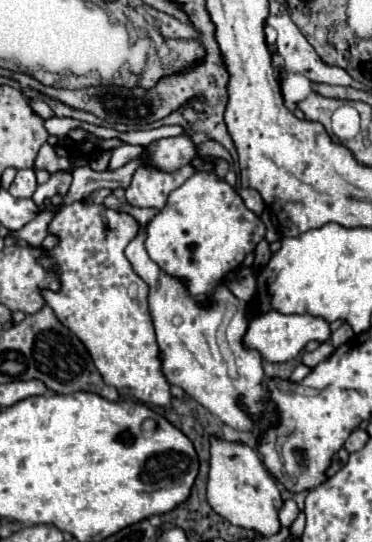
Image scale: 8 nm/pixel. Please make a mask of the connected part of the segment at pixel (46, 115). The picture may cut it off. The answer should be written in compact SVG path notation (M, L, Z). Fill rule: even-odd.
M31 98L30 106L44 120L49 119L50 117L54 116L54 113L50 109L50 107L44 101L40 99Z

